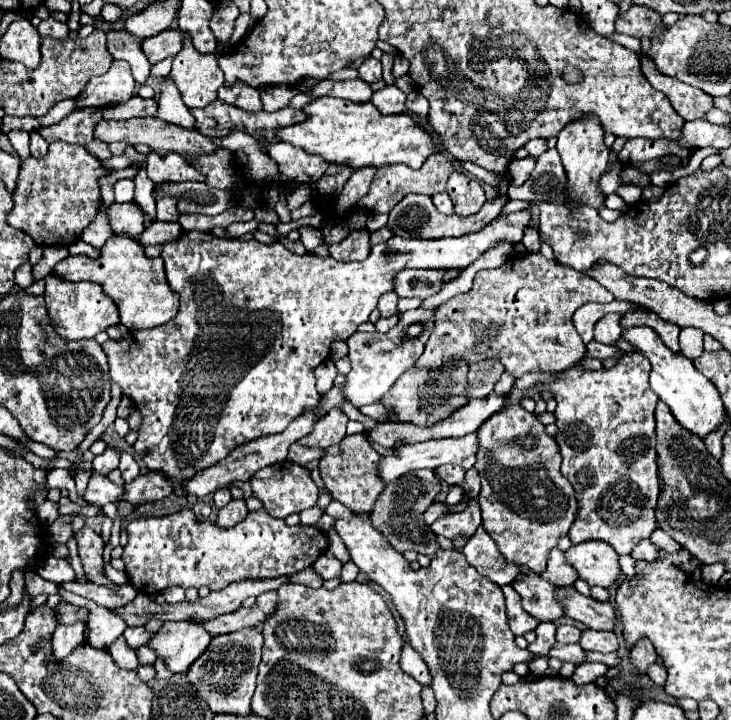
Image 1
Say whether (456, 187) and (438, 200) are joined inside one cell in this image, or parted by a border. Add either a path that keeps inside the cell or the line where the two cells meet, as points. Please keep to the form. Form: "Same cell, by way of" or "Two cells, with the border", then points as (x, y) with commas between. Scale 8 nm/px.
Two cells, with the border (445, 192), (447, 192), (447, 195), (449, 195), (451, 201), (453, 202), (454, 214)

